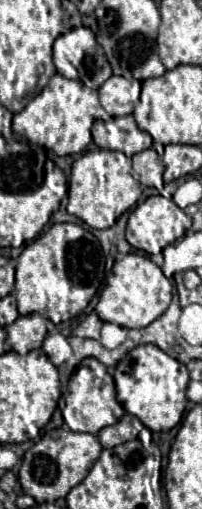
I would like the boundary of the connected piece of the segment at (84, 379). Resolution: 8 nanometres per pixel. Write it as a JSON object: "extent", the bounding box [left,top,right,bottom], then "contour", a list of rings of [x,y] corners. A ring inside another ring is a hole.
{"extent":[63,358,125,434],"contour":[[[85,358],[77,366],[77,370],[73,372],[73,376],[69,378],[67,390],[69,392],[67,392],[67,398],[65,398],[63,418],[65,418],[65,424],[73,432],[97,434],[101,428],[119,422],[119,418],[125,414],[123,406],[115,398],[115,382],[113,382],[113,376],[109,374],[107,366],[103,366],[97,358]]]}

